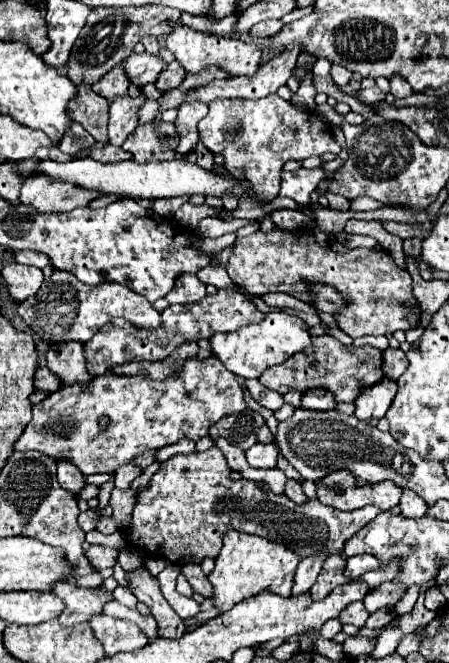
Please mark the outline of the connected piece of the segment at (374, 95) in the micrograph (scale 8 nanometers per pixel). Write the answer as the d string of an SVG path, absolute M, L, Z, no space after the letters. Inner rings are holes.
M374 86L374 88L368 88L368 90L360 90L360 92L356 94L356 98L358 98L362 104L376 104L376 102L382 102L382 100L386 98L386 94L384 94L378 86Z

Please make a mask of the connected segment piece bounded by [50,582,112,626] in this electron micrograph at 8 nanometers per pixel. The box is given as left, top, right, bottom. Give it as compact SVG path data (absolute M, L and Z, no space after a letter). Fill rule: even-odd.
M56 582L56 590L50 590L58 598L64 600L64 610L58 616L62 626L74 626L90 620L92 614L98 614L104 602L112 600L110 592L98 594L92 588L78 588L74 582Z

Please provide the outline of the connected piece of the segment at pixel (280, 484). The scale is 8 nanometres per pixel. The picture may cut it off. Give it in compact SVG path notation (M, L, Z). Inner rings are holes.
M272 468L272 470L262 470L262 478L250 478L250 480L256 480L256 482L264 482L274 494L282 494L284 492L284 484L286 484L286 474L278 468Z

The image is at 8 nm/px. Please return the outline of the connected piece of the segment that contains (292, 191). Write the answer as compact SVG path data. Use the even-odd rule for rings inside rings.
M300 168L296 172L282 170L280 196L288 196L288 198L296 200L300 206L308 206L310 194L312 194L312 190L316 190L320 180L324 180L324 172L320 168L314 168L314 170Z

